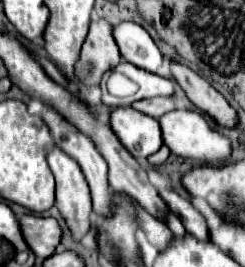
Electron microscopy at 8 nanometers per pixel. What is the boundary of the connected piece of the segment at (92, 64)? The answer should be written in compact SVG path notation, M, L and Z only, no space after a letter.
M105 19L91 23L89 35L81 49L75 73L85 85L99 85L103 73L121 63L119 47L111 35L111 23Z

